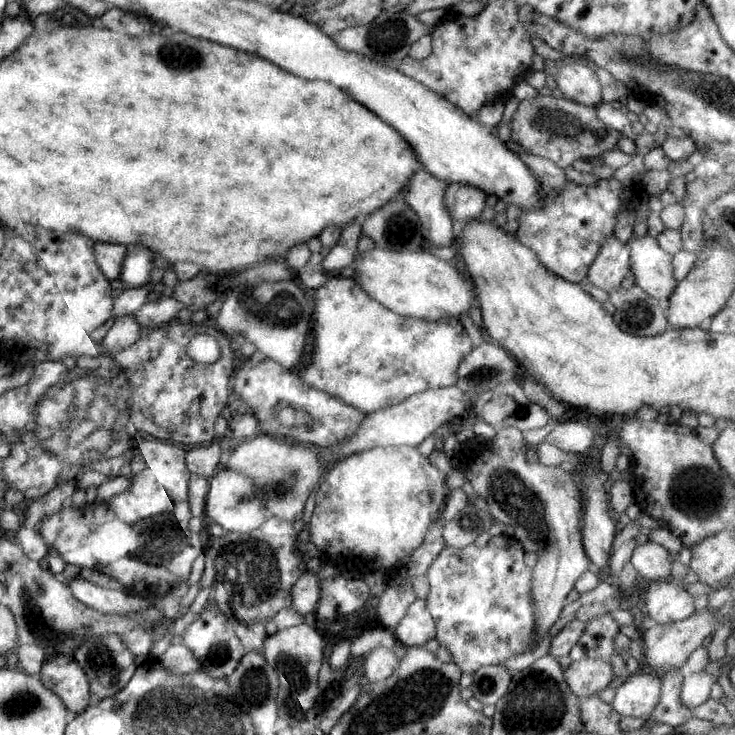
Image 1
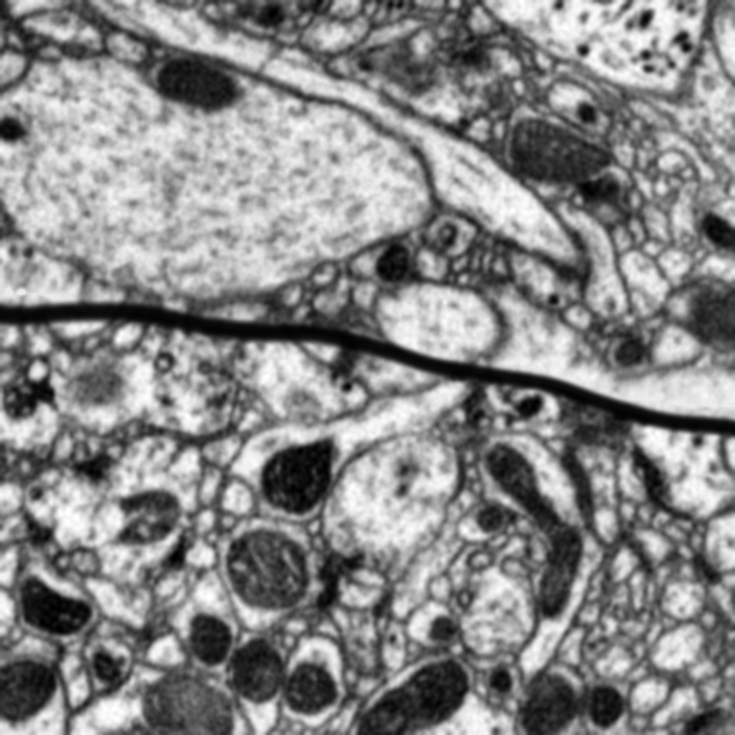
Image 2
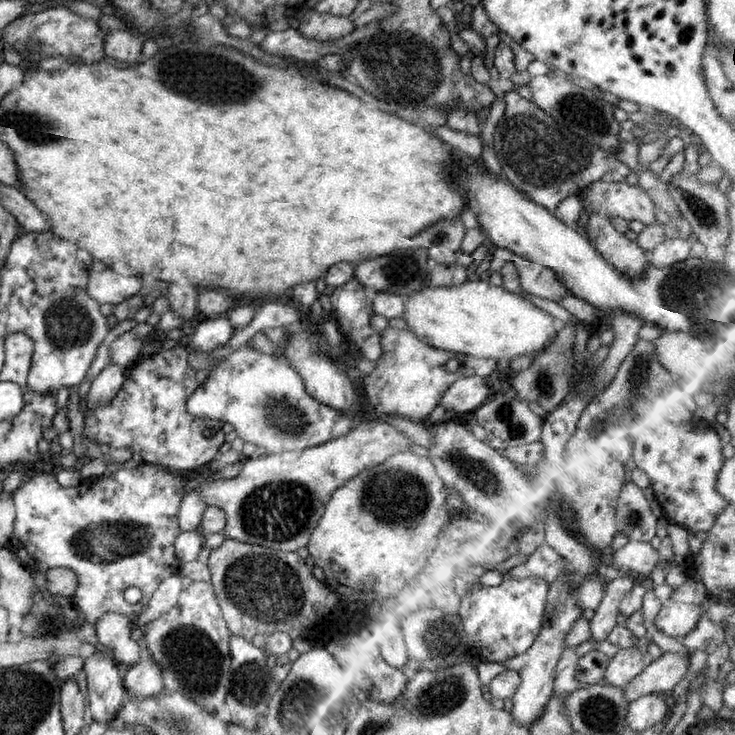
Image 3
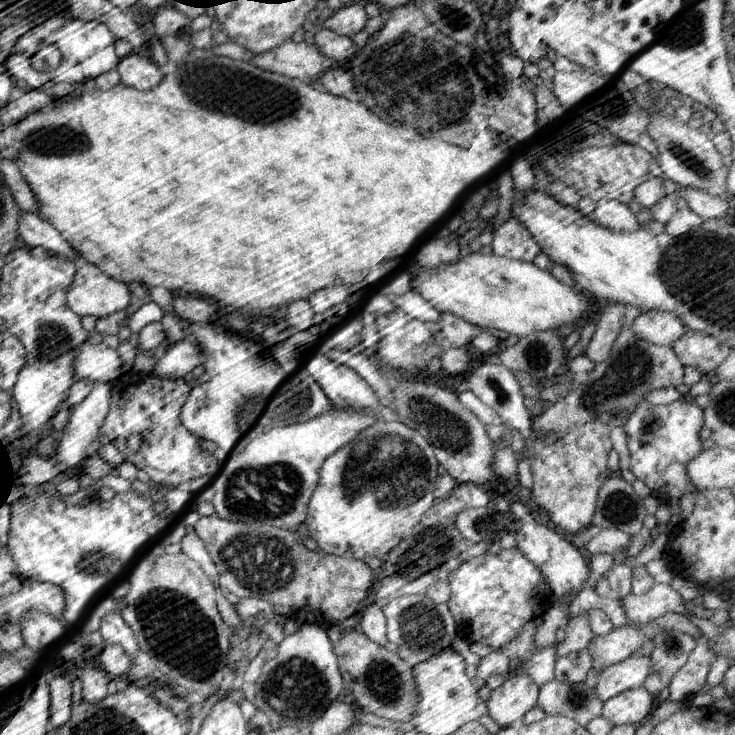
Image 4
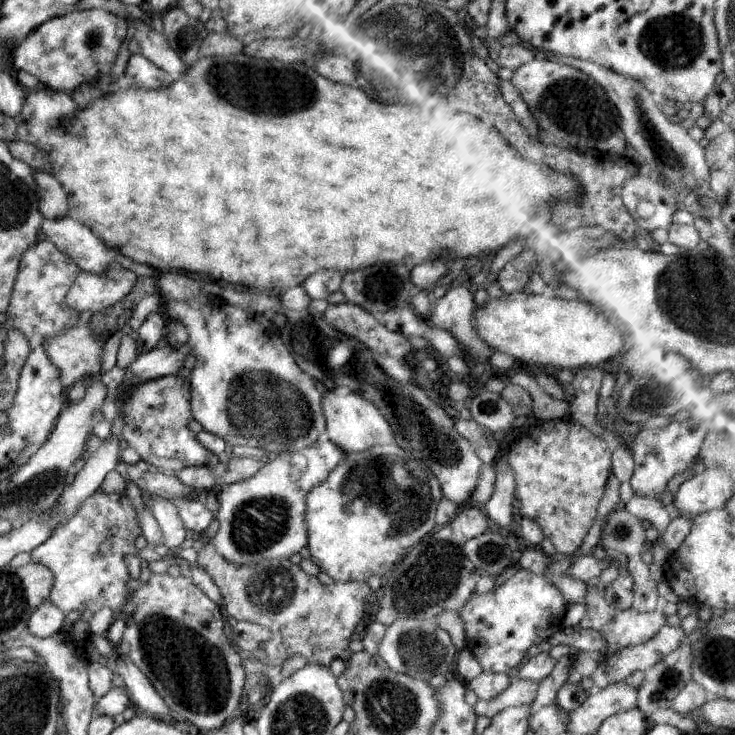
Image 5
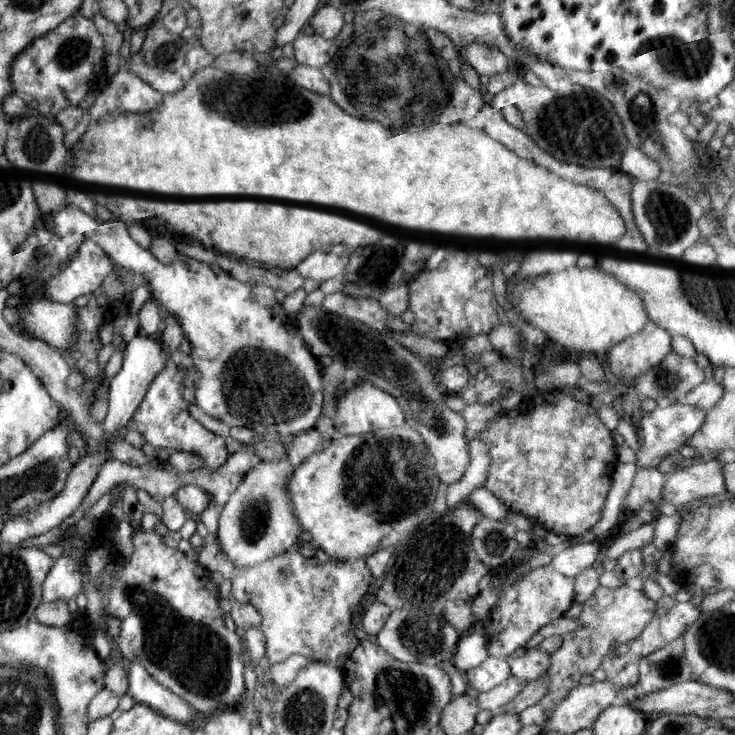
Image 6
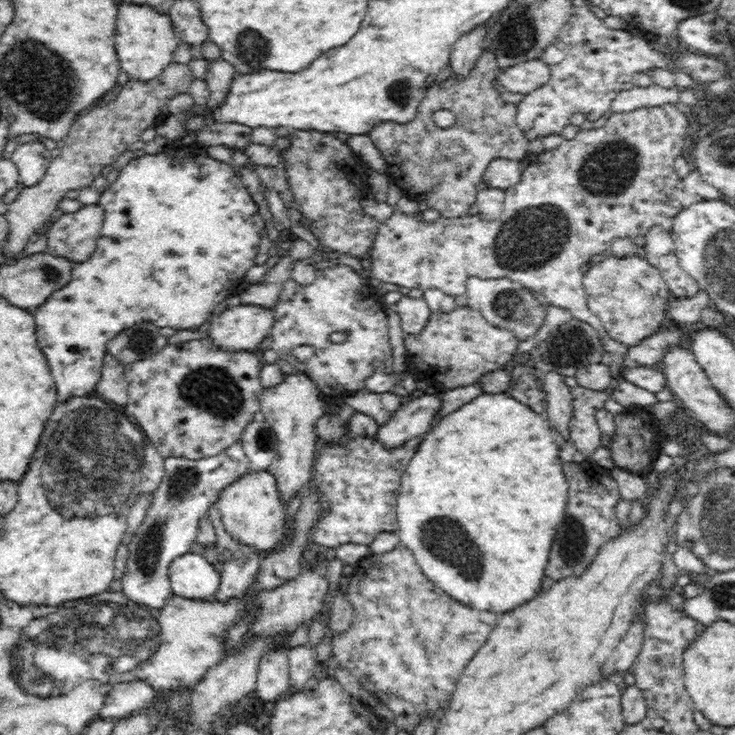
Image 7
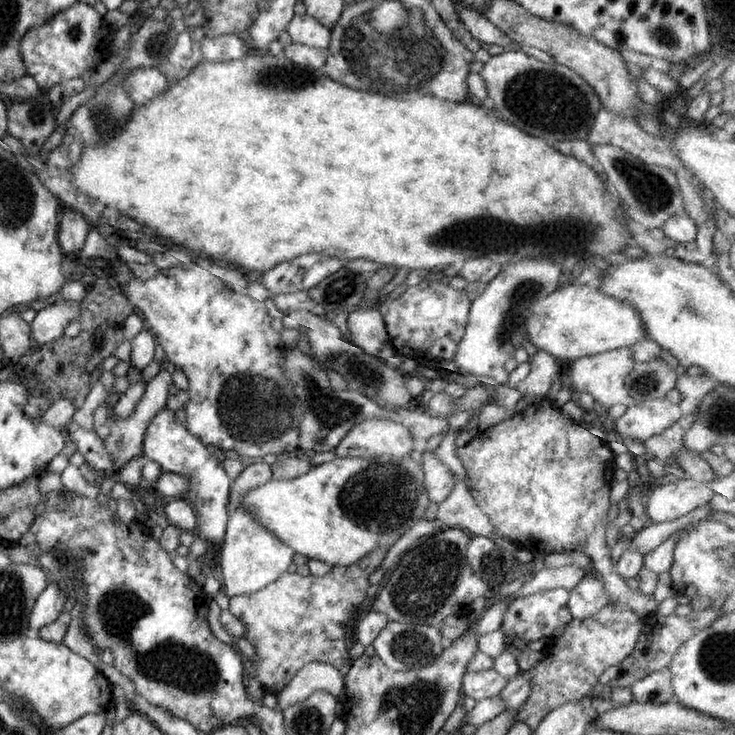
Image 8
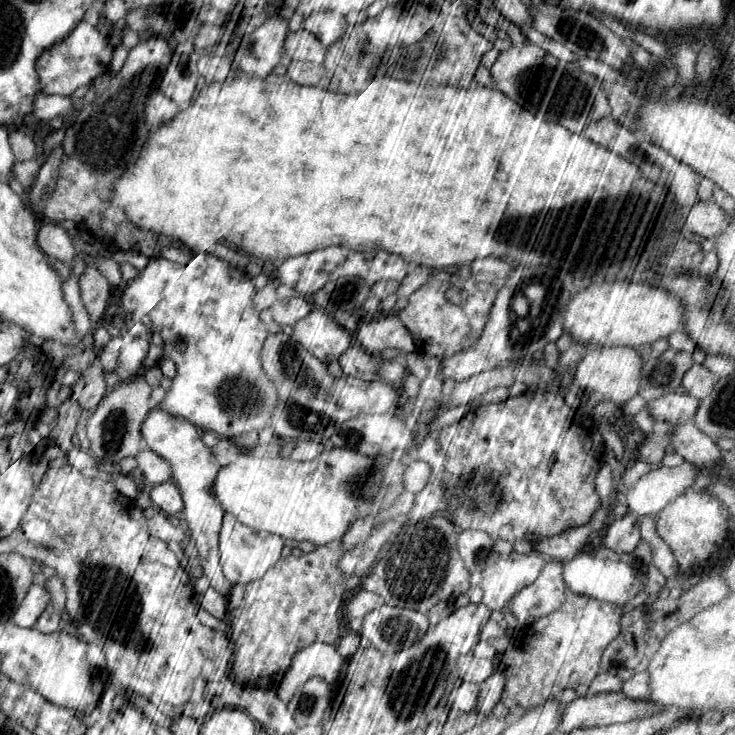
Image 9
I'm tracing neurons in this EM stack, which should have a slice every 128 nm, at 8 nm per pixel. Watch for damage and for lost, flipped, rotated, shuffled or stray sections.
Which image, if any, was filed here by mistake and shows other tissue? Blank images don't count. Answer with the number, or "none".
7

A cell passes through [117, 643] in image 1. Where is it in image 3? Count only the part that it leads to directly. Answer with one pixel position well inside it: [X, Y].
[105, 677]

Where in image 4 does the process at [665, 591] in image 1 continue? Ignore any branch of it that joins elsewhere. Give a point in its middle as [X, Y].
[659, 600]

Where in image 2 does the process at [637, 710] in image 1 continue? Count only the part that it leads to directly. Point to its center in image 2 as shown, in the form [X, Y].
[646, 697]

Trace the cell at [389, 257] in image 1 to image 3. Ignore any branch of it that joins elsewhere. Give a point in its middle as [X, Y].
[485, 321]

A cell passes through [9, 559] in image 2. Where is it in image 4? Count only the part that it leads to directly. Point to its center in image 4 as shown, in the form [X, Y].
[39, 629]

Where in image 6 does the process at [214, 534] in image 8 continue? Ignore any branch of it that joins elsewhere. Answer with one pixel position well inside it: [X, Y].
[163, 418]

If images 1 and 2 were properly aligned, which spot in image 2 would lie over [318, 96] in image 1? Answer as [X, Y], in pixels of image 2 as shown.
[315, 122]

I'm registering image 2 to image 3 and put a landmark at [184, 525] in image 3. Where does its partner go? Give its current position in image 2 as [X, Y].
[191, 502]

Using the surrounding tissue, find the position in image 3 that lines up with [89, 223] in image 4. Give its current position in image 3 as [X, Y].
[98, 217]

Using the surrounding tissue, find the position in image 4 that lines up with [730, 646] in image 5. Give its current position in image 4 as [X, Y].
[729, 625]

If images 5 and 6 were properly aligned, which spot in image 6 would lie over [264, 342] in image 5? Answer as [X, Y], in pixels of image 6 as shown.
[270, 322]

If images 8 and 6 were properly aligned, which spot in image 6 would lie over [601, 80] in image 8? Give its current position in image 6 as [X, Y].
[621, 98]

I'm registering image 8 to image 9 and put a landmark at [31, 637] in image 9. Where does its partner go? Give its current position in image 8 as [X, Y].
[33, 651]

